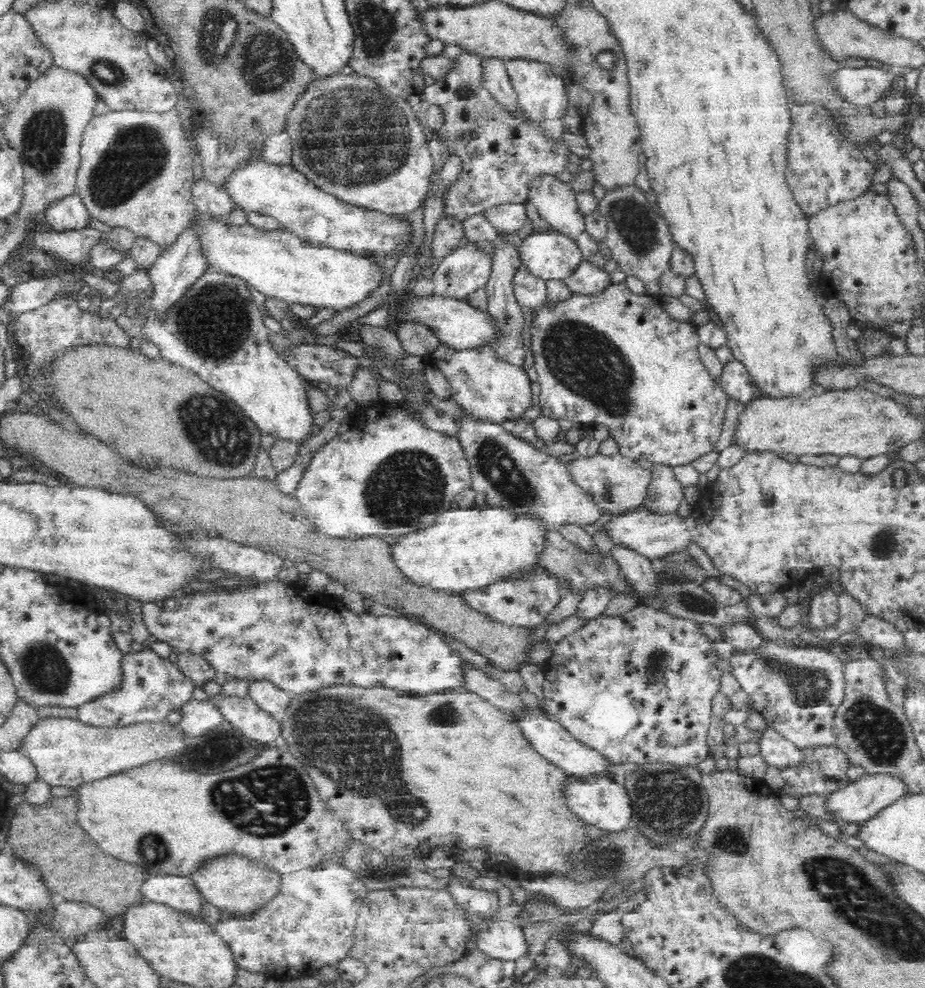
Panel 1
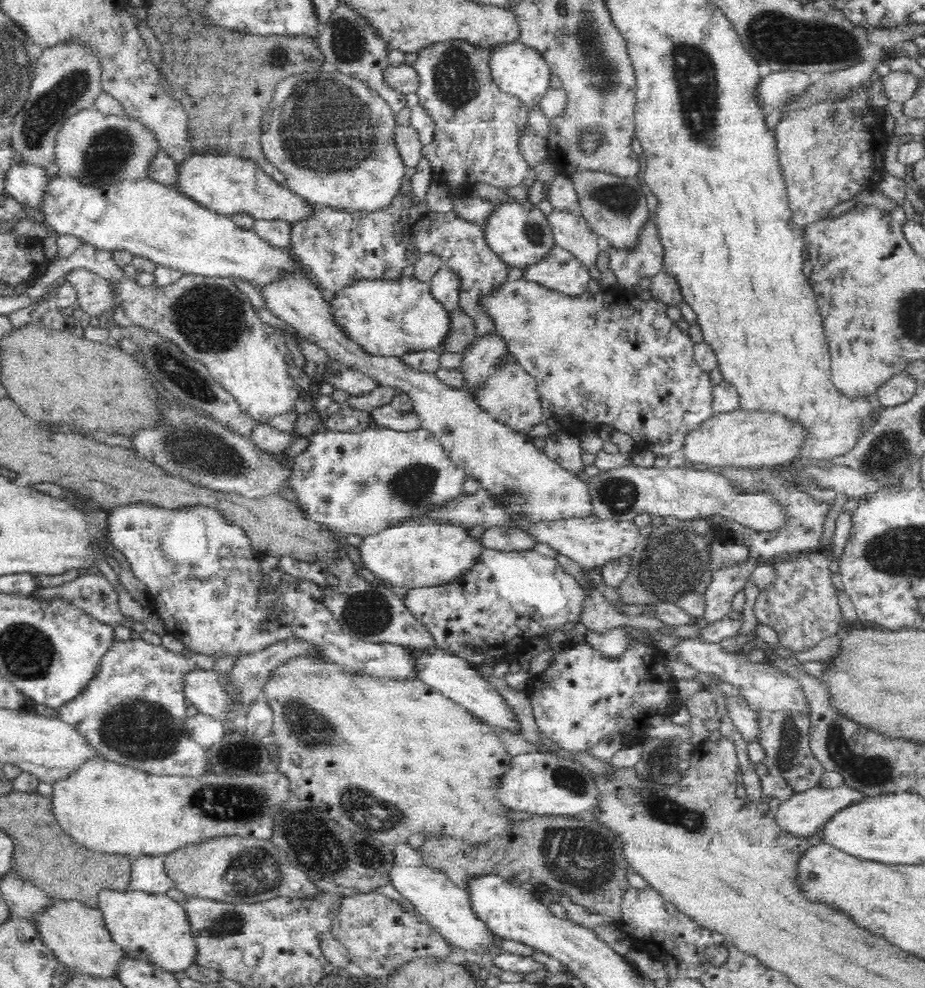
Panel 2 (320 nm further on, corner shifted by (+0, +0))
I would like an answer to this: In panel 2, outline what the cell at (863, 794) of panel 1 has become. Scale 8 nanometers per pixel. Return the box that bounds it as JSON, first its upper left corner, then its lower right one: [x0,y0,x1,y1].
[776,784,867,837]

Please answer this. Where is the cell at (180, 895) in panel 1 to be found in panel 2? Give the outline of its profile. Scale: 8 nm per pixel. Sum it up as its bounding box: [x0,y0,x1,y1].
[129,856,175,894]

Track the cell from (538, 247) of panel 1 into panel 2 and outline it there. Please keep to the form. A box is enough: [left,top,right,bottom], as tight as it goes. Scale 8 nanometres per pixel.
[482,200,556,270]

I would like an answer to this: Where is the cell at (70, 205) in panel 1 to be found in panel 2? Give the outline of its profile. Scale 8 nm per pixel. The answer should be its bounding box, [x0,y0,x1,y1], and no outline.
[4,157,51,217]

